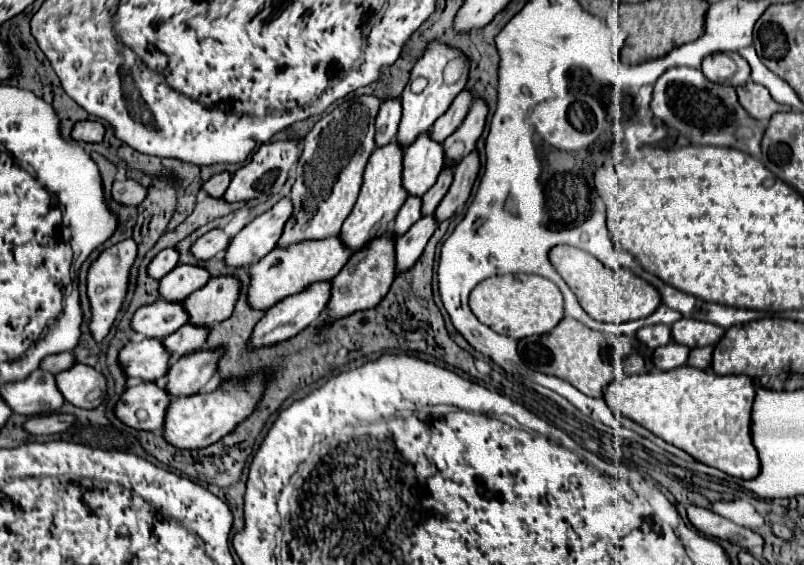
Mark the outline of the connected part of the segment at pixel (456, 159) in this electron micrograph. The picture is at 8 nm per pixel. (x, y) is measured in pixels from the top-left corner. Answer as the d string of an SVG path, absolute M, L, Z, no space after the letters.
M475 100L463 124L443 142L445 152L445 166L459 164L467 154L473 152L477 138L483 132L487 116L487 104L483 100Z

